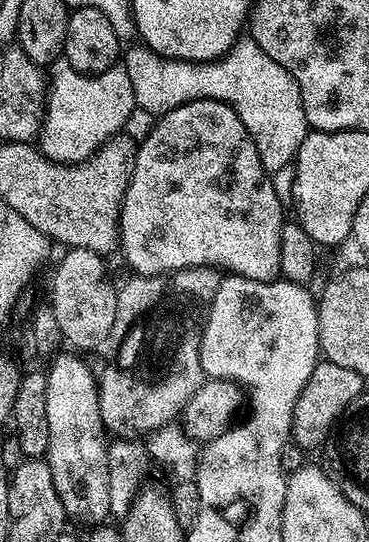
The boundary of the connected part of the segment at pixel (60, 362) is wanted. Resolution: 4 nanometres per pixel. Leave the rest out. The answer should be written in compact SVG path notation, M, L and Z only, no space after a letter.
M80 354L52 356L50 367L47 367L47 429L49 430L49 450L47 462L51 469L51 481L66 516L73 519L90 519L90 524L101 525L110 518L108 501L108 449L107 432L101 420L99 409L98 376L80 359Z

